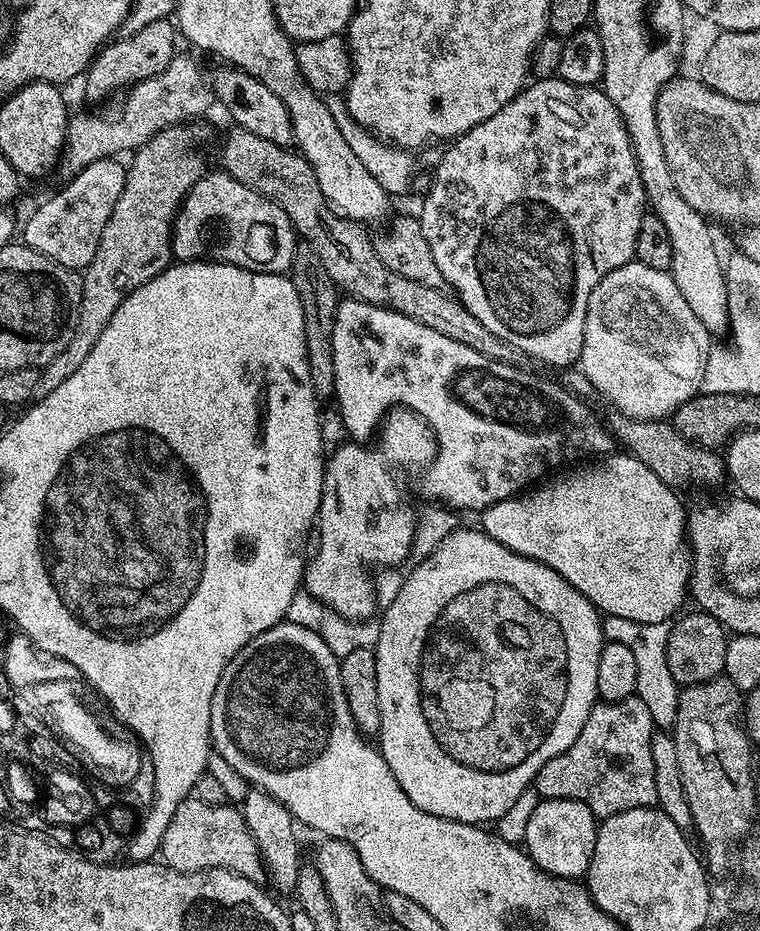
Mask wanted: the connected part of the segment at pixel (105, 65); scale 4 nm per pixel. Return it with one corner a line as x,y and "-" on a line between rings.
159,19
158,22
150,22
148,26
142,27
130,36
107,43
93,57
84,75
82,83
85,96
96,104
115,95
114,92
118,89
127,89
140,80
161,73
176,55
176,40
178,41
178,36
175,25
169,19

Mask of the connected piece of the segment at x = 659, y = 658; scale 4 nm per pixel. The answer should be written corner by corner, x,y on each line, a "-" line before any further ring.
618,615
604,616
601,624
607,641
620,642
633,651
638,671
635,683
636,696
649,707
653,725
660,730
671,729
677,718
680,698
680,686
667,664
667,644
671,627
666,622
630,622
628,618
619,618

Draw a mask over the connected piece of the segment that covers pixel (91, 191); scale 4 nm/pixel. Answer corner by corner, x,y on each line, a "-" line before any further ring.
116,158
90,162
74,177
71,177
61,192
44,200
28,216
24,224
23,243
29,248
46,254
54,262
73,270
83,270
100,245
102,230
114,214
114,205
118,203
118,194
122,194
125,165

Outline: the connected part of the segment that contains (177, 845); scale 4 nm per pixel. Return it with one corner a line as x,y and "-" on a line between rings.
195,798
184,800
182,806
174,810
170,826
166,826
166,834
160,843
158,856
169,868
179,872
229,868
259,885
263,885
266,880
264,859
260,857
260,851
254,842
254,834
250,834
239,807
228,802
207,804

